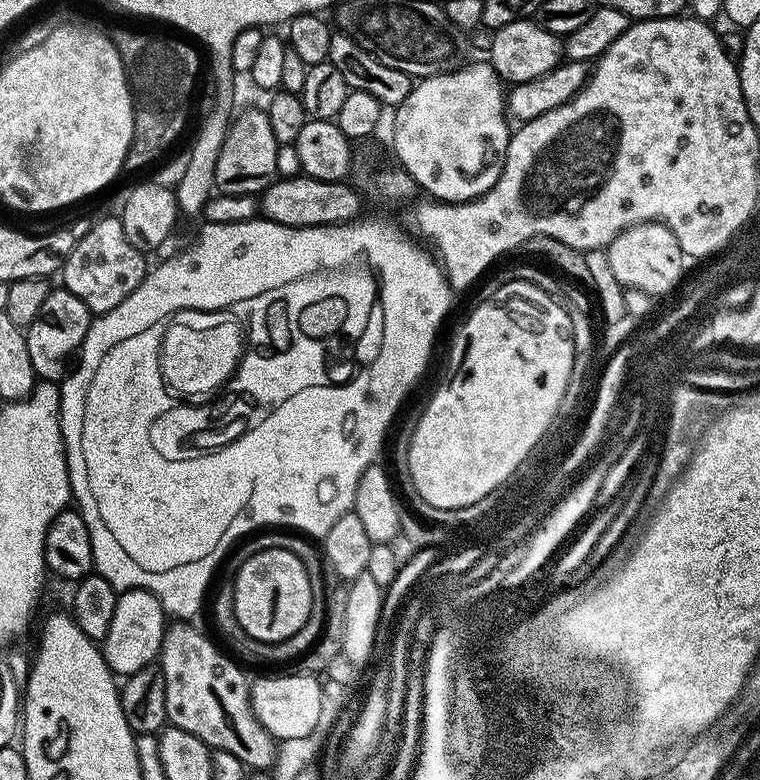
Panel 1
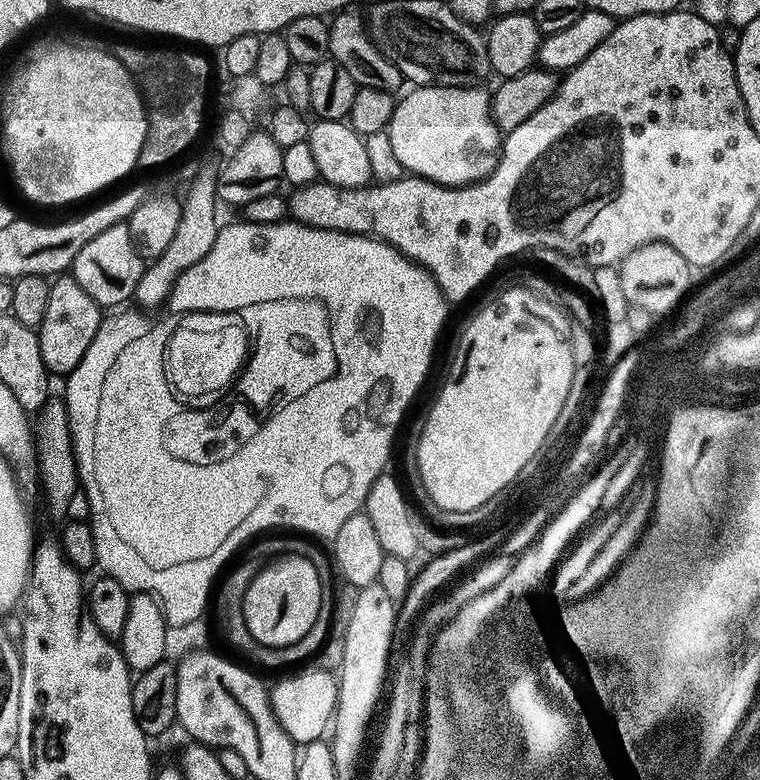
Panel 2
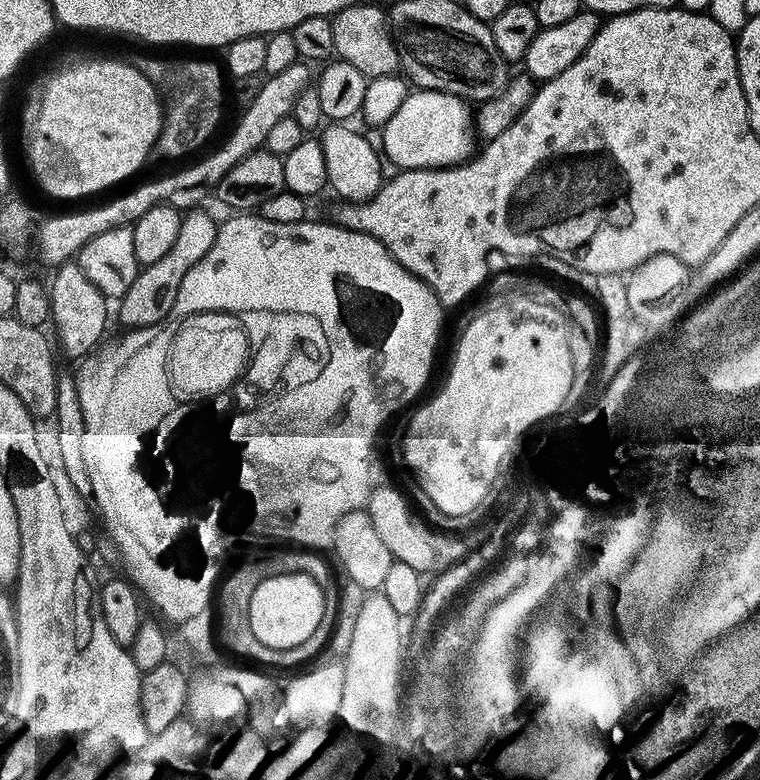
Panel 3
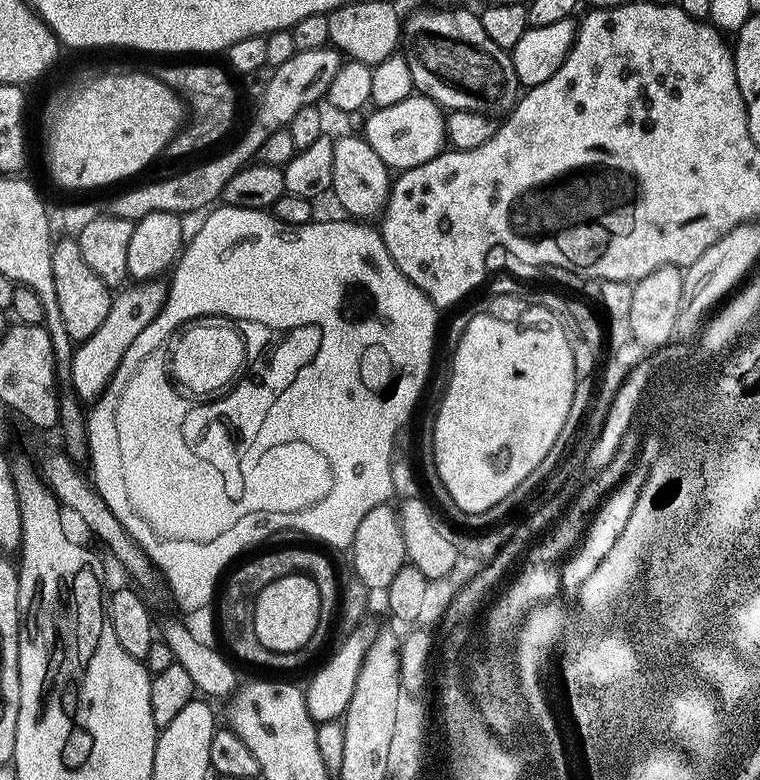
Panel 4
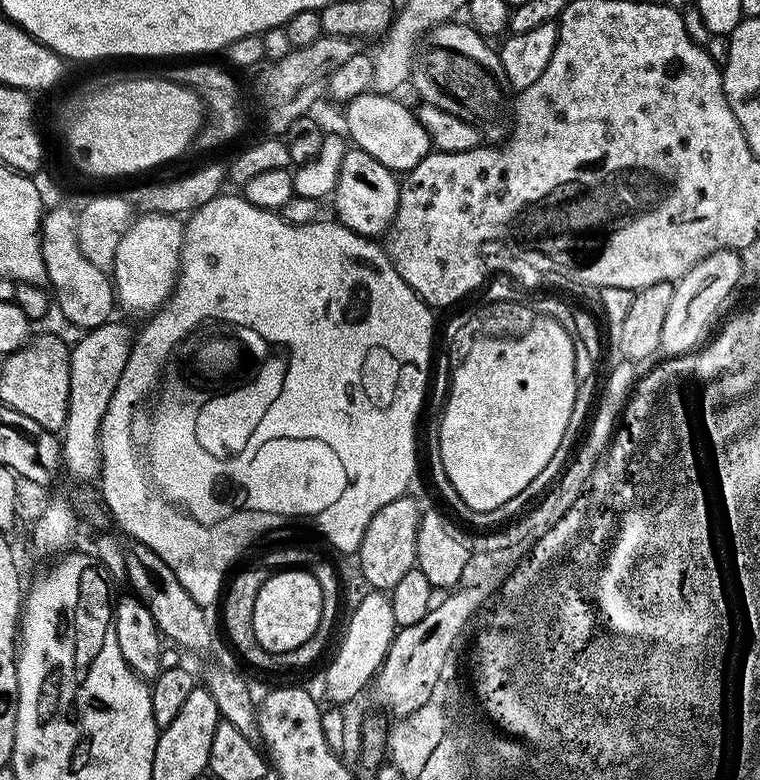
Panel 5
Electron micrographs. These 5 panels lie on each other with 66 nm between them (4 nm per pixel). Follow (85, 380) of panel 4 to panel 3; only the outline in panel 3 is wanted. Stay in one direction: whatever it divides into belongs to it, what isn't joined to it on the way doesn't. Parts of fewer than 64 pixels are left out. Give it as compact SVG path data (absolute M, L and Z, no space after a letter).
M188 210L183 213L178 238L174 238L170 250L166 250L166 254L162 254L158 262L143 265L130 285L130 290L126 290L126 294L119 297L120 320L125 324L125 329L158 323L175 309L178 286L182 286L182 278L186 278L188 271L206 255L216 237L217 221L212 221L210 213L200 211L204 210Z

